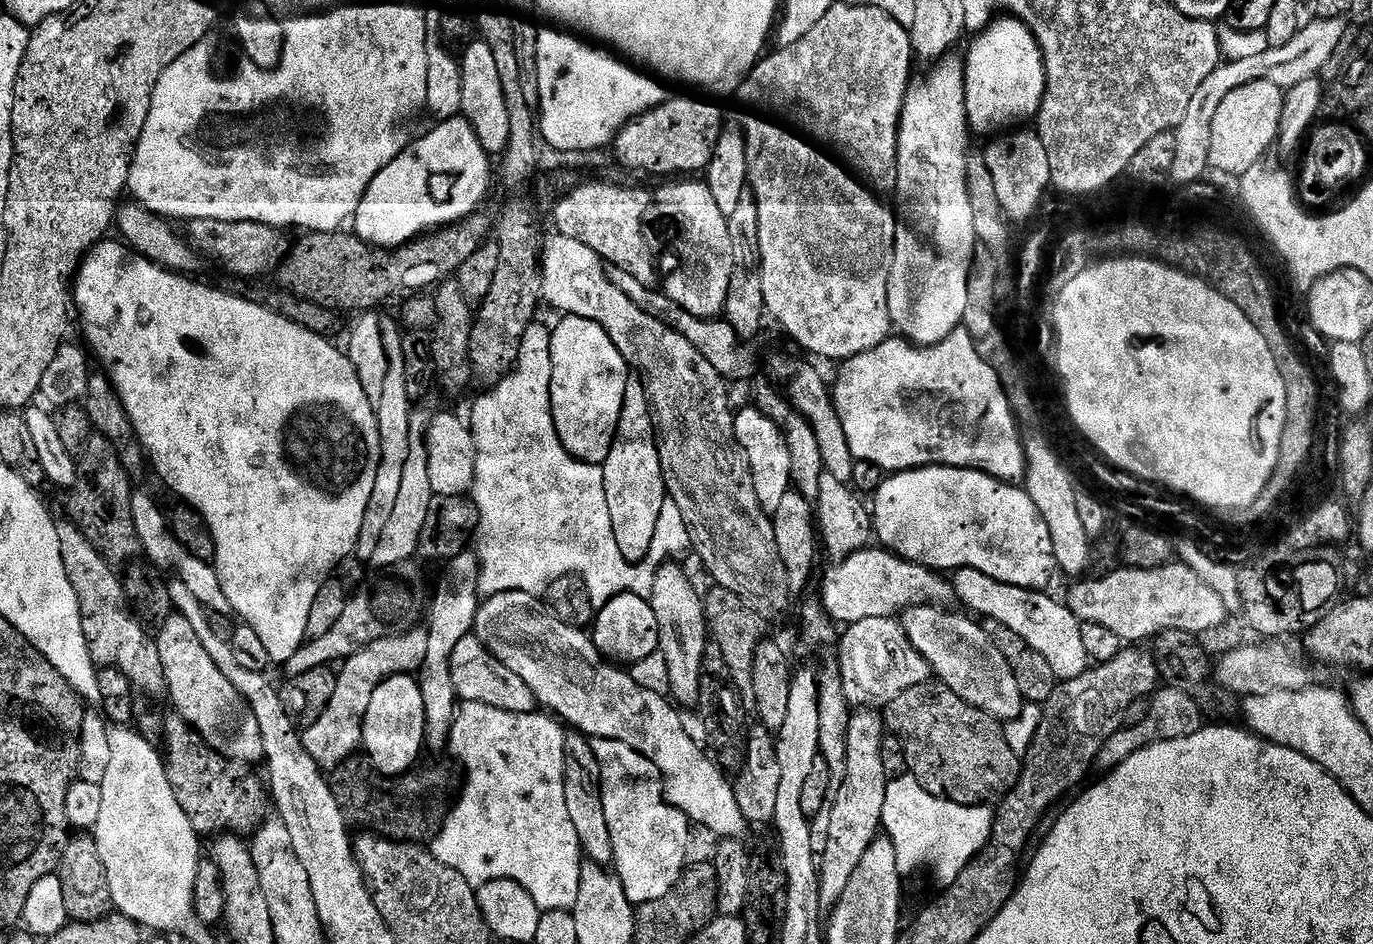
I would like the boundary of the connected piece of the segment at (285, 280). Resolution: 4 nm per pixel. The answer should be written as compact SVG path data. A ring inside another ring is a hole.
M475 212L461 223L449 225L445 230L437 231L399 250L373 250L365 246L359 236L355 234L347 236L347 231L344 230L308 232L301 235L304 237L297 244L291 245L288 255L284 257L284 262L278 269L279 287L285 292L292 292L298 298L320 304L324 308L333 310L345 308L348 312L356 312L355 314L371 313L379 304L384 304L387 300L393 306L399 306L410 294L420 294L425 290L435 289L459 273L462 264L489 239L491 226L493 229L494 222L492 224L491 220L482 213Z

